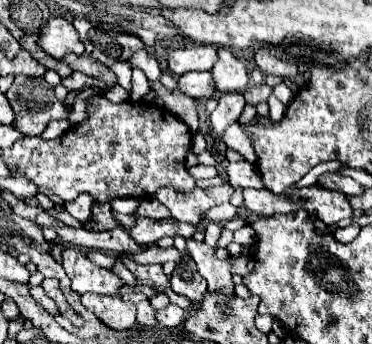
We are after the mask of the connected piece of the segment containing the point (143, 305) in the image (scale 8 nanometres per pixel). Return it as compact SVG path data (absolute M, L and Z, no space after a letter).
M131 293L131 295L123 295L121 299L135 303L135 307L137 307L137 323L141 327L153 327L155 325L155 321L157 321L155 319L155 311L153 311L153 307L149 305L149 301L143 295Z

